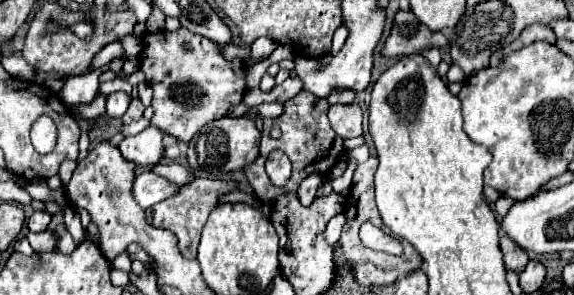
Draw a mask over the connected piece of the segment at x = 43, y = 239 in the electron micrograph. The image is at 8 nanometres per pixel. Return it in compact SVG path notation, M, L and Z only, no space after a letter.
M44 231L44 233L28 233L26 237L28 237L28 241L30 241L30 245L32 245L34 251L52 251L52 247L56 243L54 241L54 235L50 231Z

